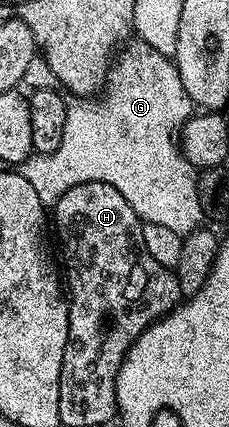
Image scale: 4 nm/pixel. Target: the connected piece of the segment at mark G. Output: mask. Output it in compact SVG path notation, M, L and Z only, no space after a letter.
M139 39L129 40L119 50L118 56L112 62L112 68L108 70L108 79L105 81L104 88L98 97L100 102L97 105L88 105L92 103L69 104L66 131L62 131L62 143L58 147L58 151L54 151L50 157L44 157L41 153L32 153L28 158L20 162L18 172L22 175L22 179L26 179L26 183L30 183L30 187L34 187L38 199L45 207L55 206L58 198L66 191L70 191L70 187L78 187L82 183L106 183L110 187L114 187L114 191L118 191L122 195L122 199L126 199L126 203L130 203L130 207L134 207L134 211L140 216L141 222L158 223L158 227L167 227L169 231L181 235L187 235L201 228L205 215L198 199L198 183L196 182L198 171L184 158L179 140L177 140L178 134L183 130L189 117L193 116L194 106L192 100L186 95L186 87L182 87L182 79L178 75L175 64L169 58L167 61L163 57L164 55L161 50L150 48L145 41Z

